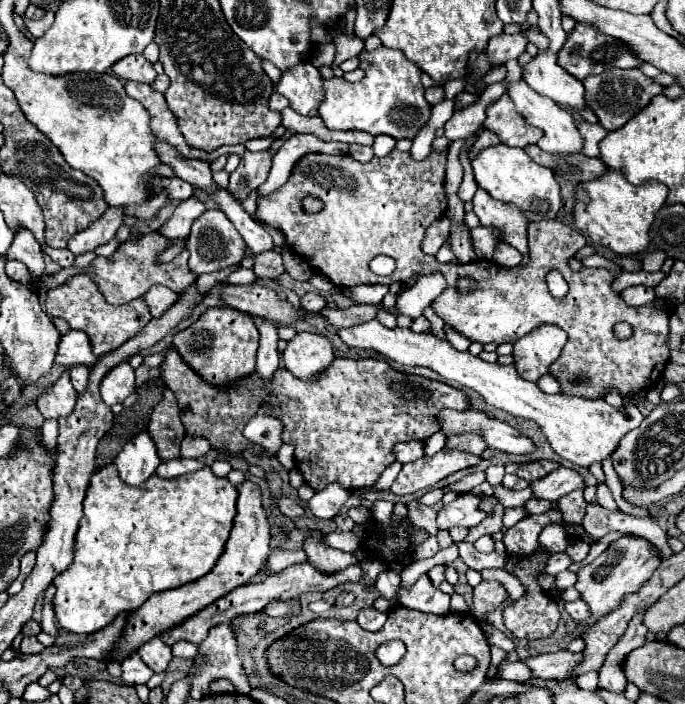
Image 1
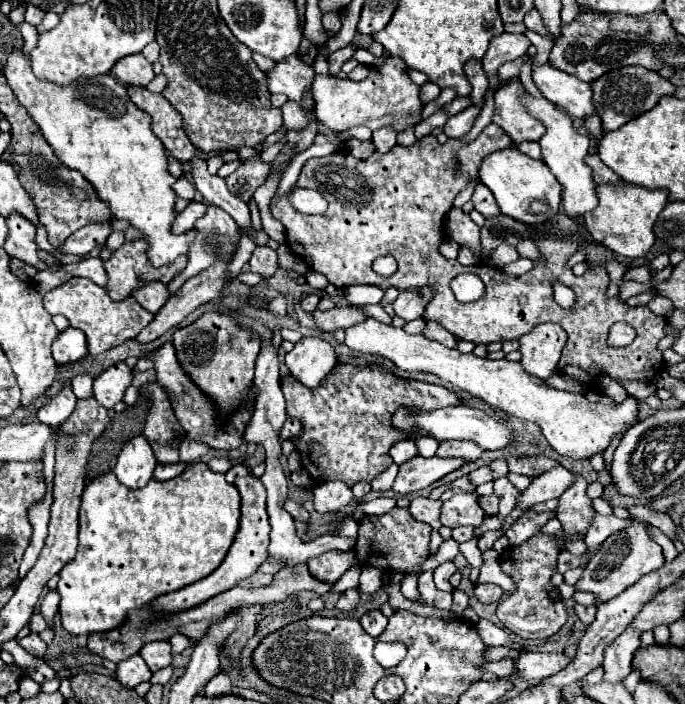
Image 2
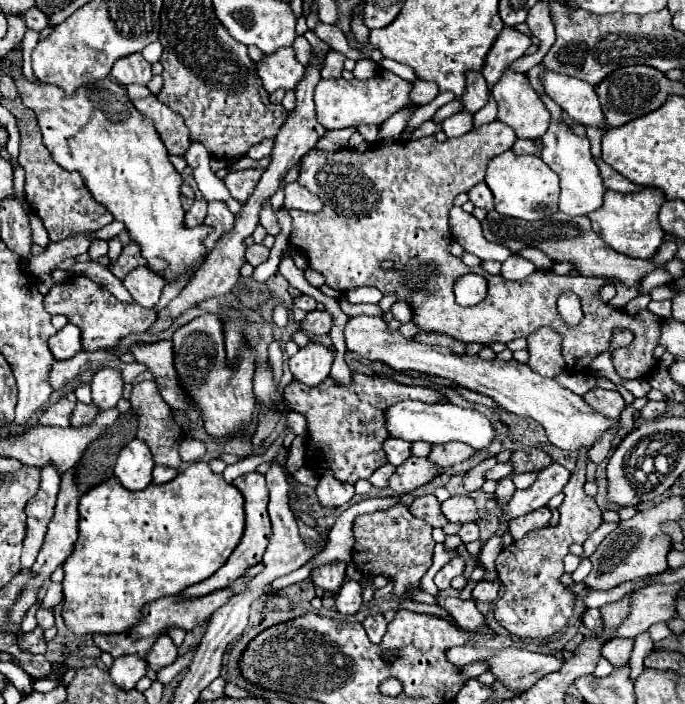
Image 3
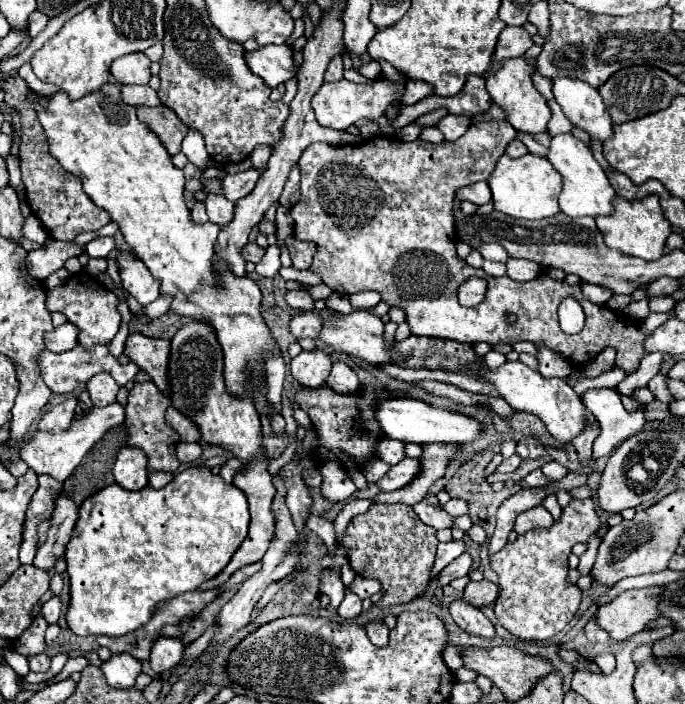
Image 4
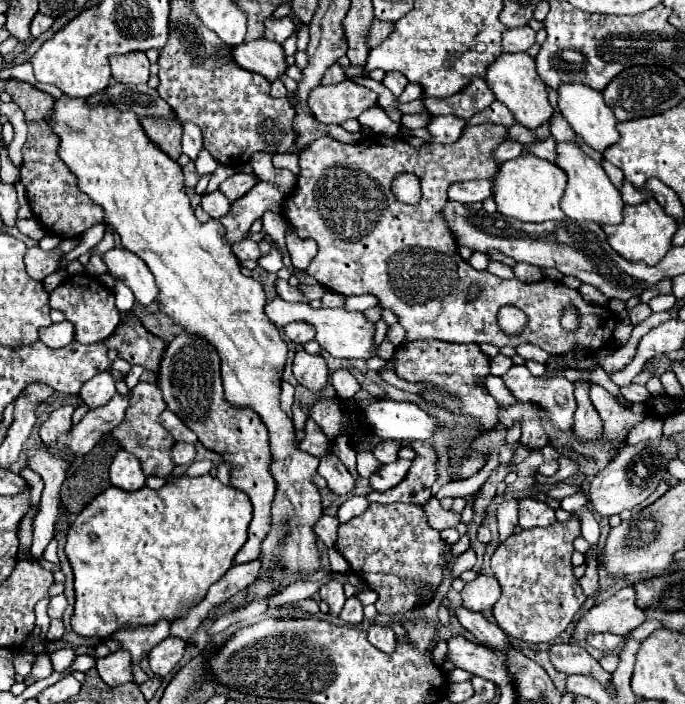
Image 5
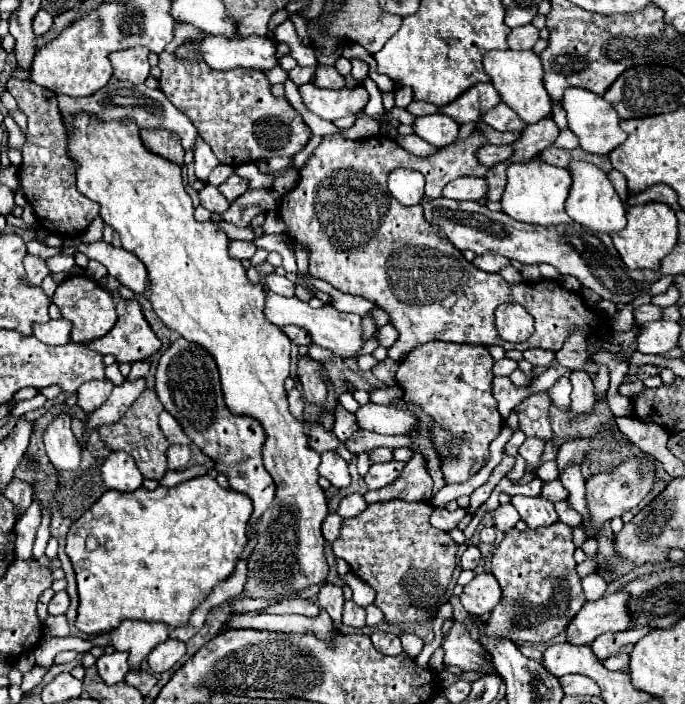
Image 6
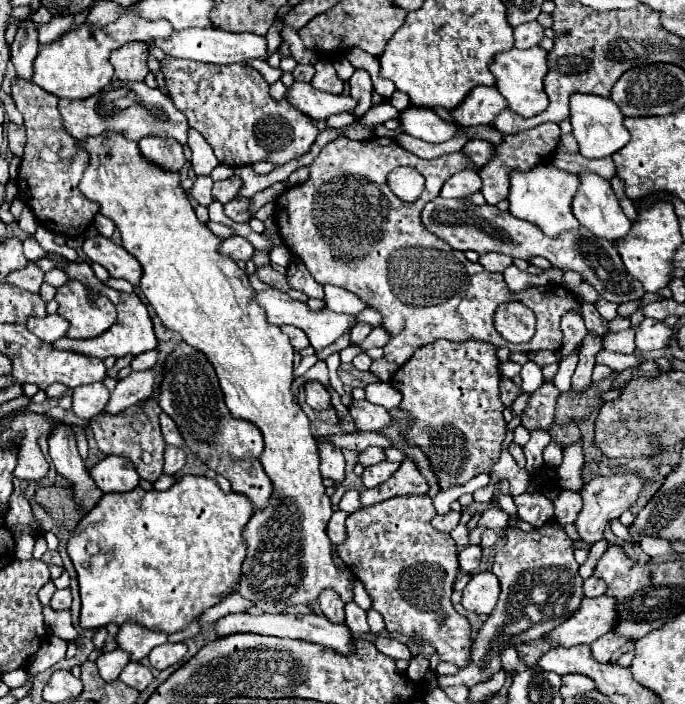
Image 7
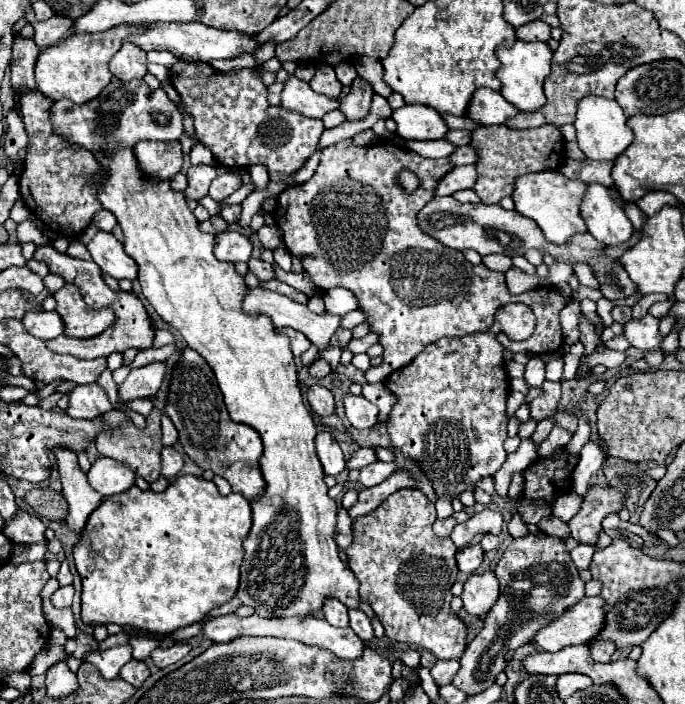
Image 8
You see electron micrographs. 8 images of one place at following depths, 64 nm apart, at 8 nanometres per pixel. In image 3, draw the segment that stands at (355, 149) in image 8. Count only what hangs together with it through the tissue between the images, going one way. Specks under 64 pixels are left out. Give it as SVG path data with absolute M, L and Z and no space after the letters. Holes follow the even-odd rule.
M498 120L472 130L464 134L462 138L448 138L446 142L438 142L434 136L428 138L418 138L410 142L394 142L390 146L378 146L374 144L372 150L360 154L356 150L336 150L336 152L308 152L308 156L302 158L302 170L298 184L308 188L310 192L318 194L320 200L324 202L324 210L318 214L308 214L302 210L288 210L292 218L292 232L290 232L290 244L298 246L306 258L312 270L320 272L326 278L326 284L338 292L348 292L356 286L376 286L382 294L394 292L398 294L400 300L412 302L414 308L414 322L428 330L428 332L444 332L454 336L456 340L468 344L468 342L478 342L484 346L490 346L492 342L510 342L514 338L526 338L530 332L534 332L540 326L552 326L556 332L562 336L562 355L566 362L566 370L572 372L584 372L592 364L592 360L610 350L610 336L612 330L616 328L630 328L634 332L634 342L626 348L616 348L610 350L612 354L612 364L622 378L644 378L650 376L658 360L654 356L654 348L658 346L660 340L660 324L662 320L654 316L650 310L642 310L636 316L624 312L622 308L614 308L600 298L600 288L606 284L604 278L588 278L588 276L558 276L552 270L542 272L536 270L524 280L506 280L500 274L488 274L484 268L468 268L460 258L454 258L448 252L448 246L452 242L450 226L448 226L448 210L452 208L452 200L460 194L472 188L474 184L484 180L484 168L488 166L488 160L492 156L502 154L504 150L510 150L512 144L516 142L516 134L506 126L500 124ZM382 260L394 260L394 270L386 272L380 268ZM424 270L424 272L422 272ZM476 272L486 278L488 282L488 294L482 302L476 306L458 306L454 300L454 282L468 274ZM384 274L402 274L404 278L404 288L396 288L392 282L384 280ZM412 288L412 294L410 294ZM572 290L580 296L582 302L582 312L584 318L580 320L578 326L566 326L560 318L560 312L556 310L556 300L560 292ZM418 294L424 294L420 300L416 300Z

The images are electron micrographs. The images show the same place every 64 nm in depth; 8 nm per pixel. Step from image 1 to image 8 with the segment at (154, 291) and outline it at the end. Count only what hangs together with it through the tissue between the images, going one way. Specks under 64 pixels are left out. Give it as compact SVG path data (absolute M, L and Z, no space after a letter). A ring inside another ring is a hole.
M98 232L88 244L86 244L92 260L100 266L102 272L110 274L116 280L138 278L138 264L124 252L122 244L114 238L114 234Z

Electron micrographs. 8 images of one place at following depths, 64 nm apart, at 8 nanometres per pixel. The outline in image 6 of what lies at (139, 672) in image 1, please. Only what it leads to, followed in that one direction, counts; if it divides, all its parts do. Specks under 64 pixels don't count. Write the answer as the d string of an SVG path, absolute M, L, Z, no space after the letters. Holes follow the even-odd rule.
M112 652L104 654L96 662L98 674L106 684L118 684L126 678L130 666L128 666L128 652Z

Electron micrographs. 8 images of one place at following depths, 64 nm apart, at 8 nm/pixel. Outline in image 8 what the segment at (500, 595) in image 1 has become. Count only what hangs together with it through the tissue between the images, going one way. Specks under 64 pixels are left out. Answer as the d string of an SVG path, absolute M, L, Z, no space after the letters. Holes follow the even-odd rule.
M484 572L484 574L472 574L462 592L464 608L468 614L474 616L484 616L490 612L494 602L498 600L500 590L498 590L498 580L494 572Z

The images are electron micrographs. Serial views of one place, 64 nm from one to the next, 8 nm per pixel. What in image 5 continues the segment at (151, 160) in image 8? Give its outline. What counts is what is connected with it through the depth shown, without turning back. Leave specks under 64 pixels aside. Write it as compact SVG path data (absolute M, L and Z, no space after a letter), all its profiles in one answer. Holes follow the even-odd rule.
M140 118L146 134L154 144L158 144L170 158L178 160L181 150L182 126L178 120L166 118Z

